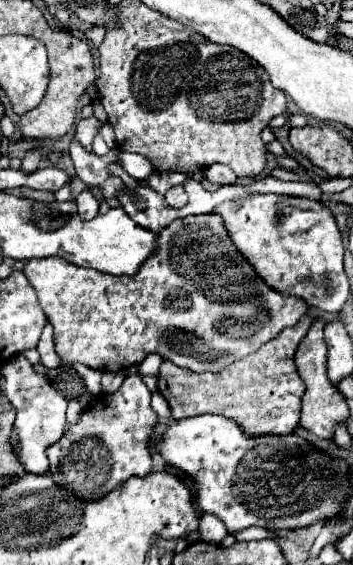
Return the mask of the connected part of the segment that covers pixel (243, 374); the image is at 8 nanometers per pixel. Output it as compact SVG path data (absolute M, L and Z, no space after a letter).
M309 310L299 324L285 328L271 342L263 344L251 356L233 362L223 372L203 372L195 374L187 368L181 368L165 360L159 368L159 392L169 402L171 416L176 420L197 416L198 414L219 414L237 422L247 436L265 436L265 434L291 434L299 424L299 406L305 392L305 384L297 374L295 352L305 338L315 312Z

